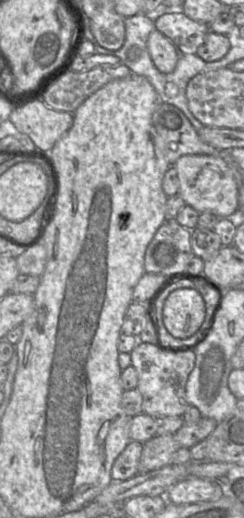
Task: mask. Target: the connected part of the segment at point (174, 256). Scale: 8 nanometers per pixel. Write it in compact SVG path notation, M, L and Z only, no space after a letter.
M166 219L158 228L149 243L144 259L144 268L147 273L166 275L186 269L190 259L195 256L191 248L191 230L182 227L176 219Z

